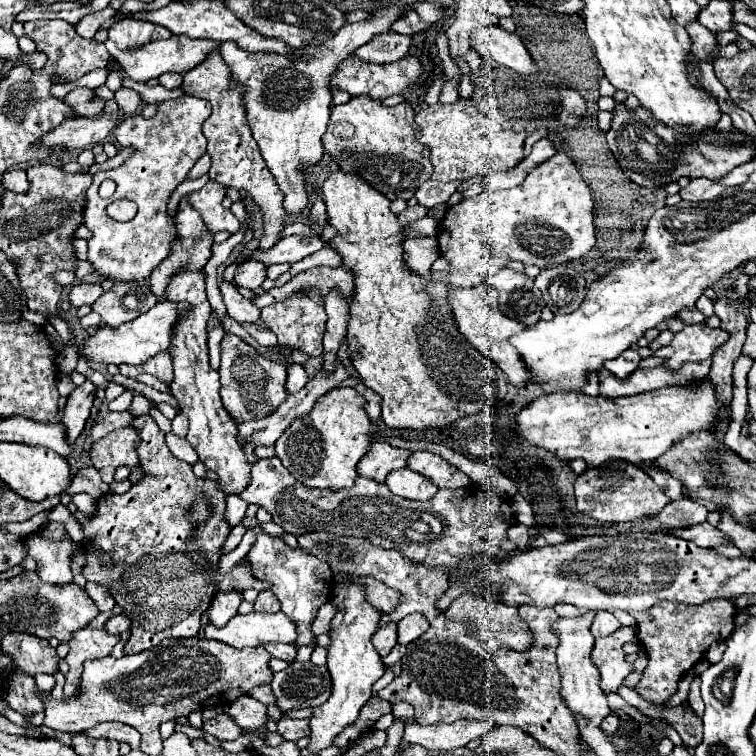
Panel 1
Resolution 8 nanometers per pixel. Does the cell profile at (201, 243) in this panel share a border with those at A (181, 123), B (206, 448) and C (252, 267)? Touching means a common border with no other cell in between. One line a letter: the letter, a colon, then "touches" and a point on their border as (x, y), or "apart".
A: touches (170, 250)
B: touches (177, 272)
C: apart

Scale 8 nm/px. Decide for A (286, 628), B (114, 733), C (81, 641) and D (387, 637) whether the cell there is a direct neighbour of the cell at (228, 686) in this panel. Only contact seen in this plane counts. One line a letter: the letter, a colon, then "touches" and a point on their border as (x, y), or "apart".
A: touches (230, 645)
B: touches (119, 722)
C: touches (82, 673)
D: apart

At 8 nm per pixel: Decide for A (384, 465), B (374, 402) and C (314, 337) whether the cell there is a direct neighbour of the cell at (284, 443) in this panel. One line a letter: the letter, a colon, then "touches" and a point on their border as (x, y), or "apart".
A: touches (361, 458)
B: touches (364, 405)
C: apart

